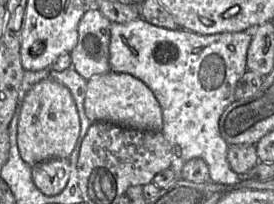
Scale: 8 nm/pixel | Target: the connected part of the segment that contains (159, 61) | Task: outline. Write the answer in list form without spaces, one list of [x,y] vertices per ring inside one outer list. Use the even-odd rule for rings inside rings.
[[[138,18],[125,24],[111,23],[109,44],[110,72],[127,73],[141,80],[154,94],[162,110],[162,133],[171,147],[171,169],[176,179],[184,164],[193,159],[203,159],[209,169],[210,181],[226,187],[237,187],[242,176],[234,172],[227,160],[229,145],[219,130],[219,120],[224,110],[235,99],[235,88],[247,71],[247,52],[252,40],[252,30],[199,35],[185,29],[170,30],[155,26]]]

